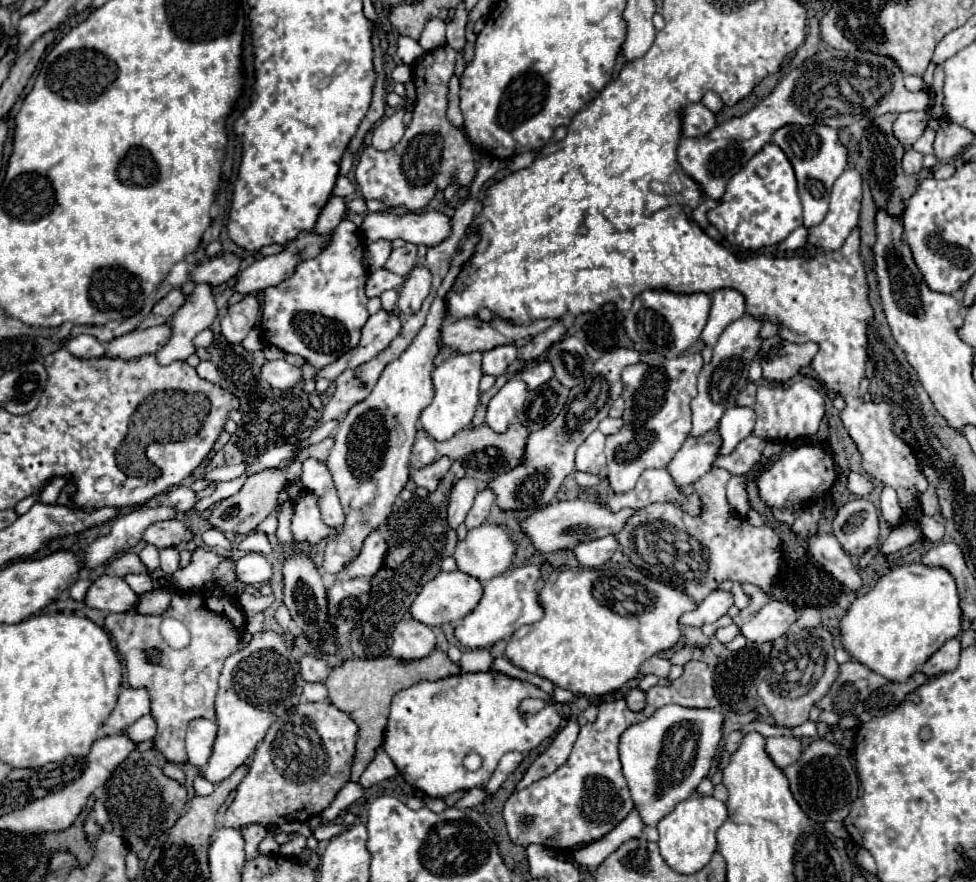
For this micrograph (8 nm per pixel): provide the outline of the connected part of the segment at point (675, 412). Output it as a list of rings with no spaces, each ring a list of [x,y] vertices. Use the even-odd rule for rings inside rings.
[[[682,354],[676,358],[652,358],[652,360],[640,360],[634,366],[626,366],[622,372],[622,382],[624,382],[624,392],[622,398],[626,402],[624,410],[624,426],[620,428],[618,434],[606,438],[606,478],[610,482],[610,488],[614,494],[624,494],[632,490],[640,474],[648,468],[664,468],[668,462],[676,456],[680,446],[686,442],[692,430],[692,412],[690,412],[690,402],[696,396],[696,380],[698,374],[704,366],[702,354]]]

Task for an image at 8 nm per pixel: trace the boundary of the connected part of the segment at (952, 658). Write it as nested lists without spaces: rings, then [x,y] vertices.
[[[958,638],[948,640],[936,654],[932,654],[932,658],[922,666],[922,674],[926,674],[928,678],[936,678],[940,674],[948,674],[952,670],[956,670],[958,662],[960,662],[960,642]]]

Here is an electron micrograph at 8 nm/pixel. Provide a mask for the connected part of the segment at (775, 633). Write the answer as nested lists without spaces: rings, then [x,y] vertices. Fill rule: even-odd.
[[[770,600],[762,610],[754,614],[750,622],[740,626],[740,632],[748,640],[760,644],[784,636],[796,620],[798,620],[798,612],[792,604]]]

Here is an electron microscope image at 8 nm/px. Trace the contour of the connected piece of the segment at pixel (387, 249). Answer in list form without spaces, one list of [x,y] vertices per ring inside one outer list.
[[[380,240],[380,242],[372,242],[372,244],[368,244],[368,246],[366,246],[366,252],[364,252],[364,260],[366,260],[368,270],[374,272],[374,270],[382,268],[382,266],[386,264],[390,252],[392,252],[392,242],[384,242],[384,240]]]

